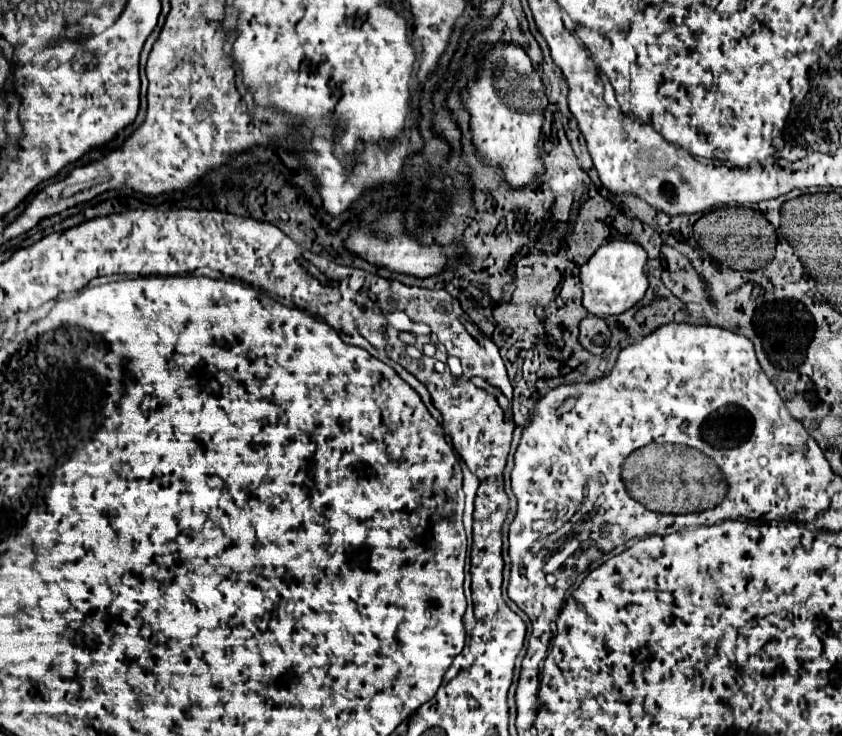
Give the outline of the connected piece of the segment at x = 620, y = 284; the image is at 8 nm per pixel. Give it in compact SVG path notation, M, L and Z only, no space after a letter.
M614 240L596 250L596 254L580 268L582 280L582 304L594 316L610 316L622 314L632 308L638 300L642 300L648 288L648 276L644 272L646 266L646 250L636 242Z

